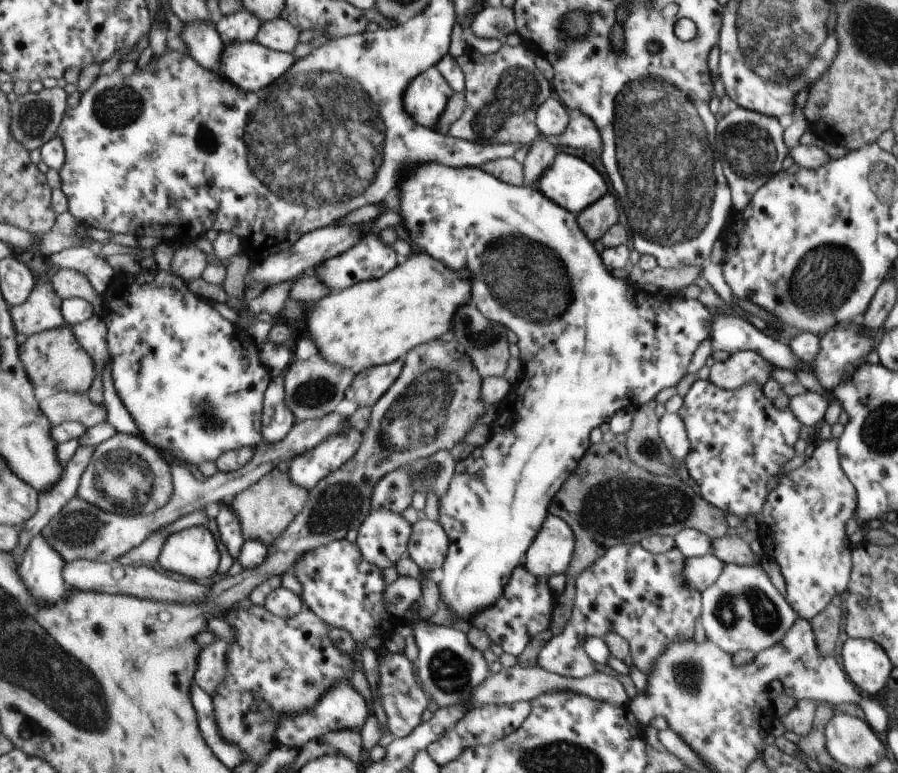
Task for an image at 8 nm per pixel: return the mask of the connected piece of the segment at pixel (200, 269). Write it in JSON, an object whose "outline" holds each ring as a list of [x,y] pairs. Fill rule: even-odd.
{"outline":[[[193,242],[182,245],[174,254],[172,272],[187,282],[203,278],[207,265],[206,252]]]}

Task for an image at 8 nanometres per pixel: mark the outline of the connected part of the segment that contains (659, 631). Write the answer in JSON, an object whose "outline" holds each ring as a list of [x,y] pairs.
{"outline":[[[619,543],[609,547],[596,562],[583,570],[574,581],[574,602],[571,616],[559,636],[551,636],[540,649],[536,666],[543,670],[575,678],[585,678],[594,671],[594,662],[584,653],[582,644],[587,637],[599,637],[615,632],[628,642],[632,662],[642,673],[653,669],[655,662],[673,641],[688,641],[693,636],[693,625],[700,616],[701,597],[699,591],[685,586],[683,582],[684,556],[674,546],[665,554],[654,555],[639,543]]]}

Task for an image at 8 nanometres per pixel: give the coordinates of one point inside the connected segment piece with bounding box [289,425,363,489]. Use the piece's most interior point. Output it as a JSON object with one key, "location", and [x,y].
{"location":[309,469]}

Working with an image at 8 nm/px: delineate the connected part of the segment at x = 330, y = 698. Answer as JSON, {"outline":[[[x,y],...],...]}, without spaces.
{"outline":[[[349,679],[341,681],[327,691],[313,709],[282,721],[276,734],[277,742],[279,742],[279,746],[287,745],[294,749],[302,749],[309,742],[316,741],[327,733],[339,731],[360,732],[360,728],[367,721],[368,713],[365,700],[353,689]]]}

